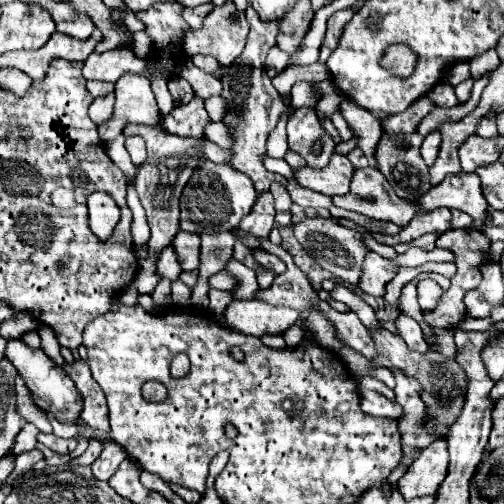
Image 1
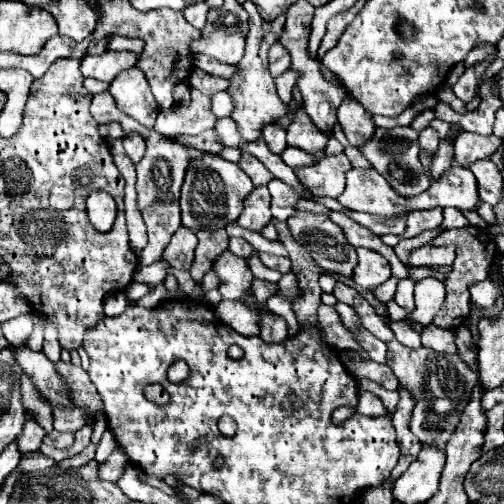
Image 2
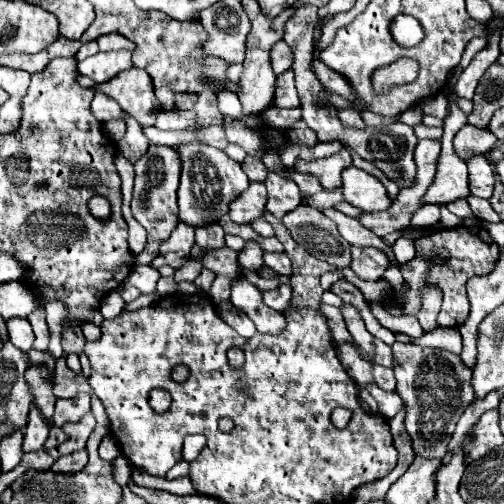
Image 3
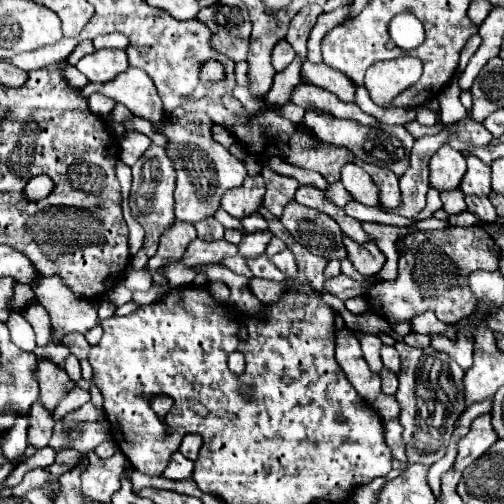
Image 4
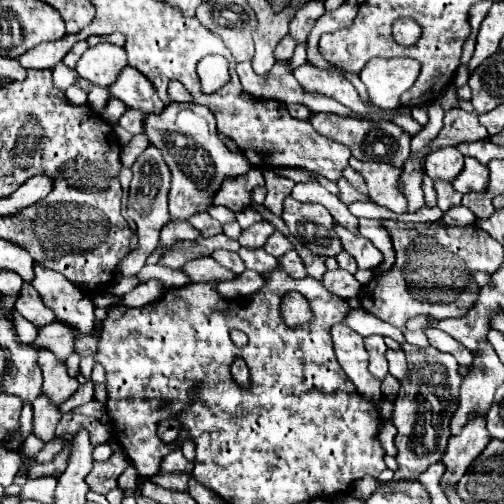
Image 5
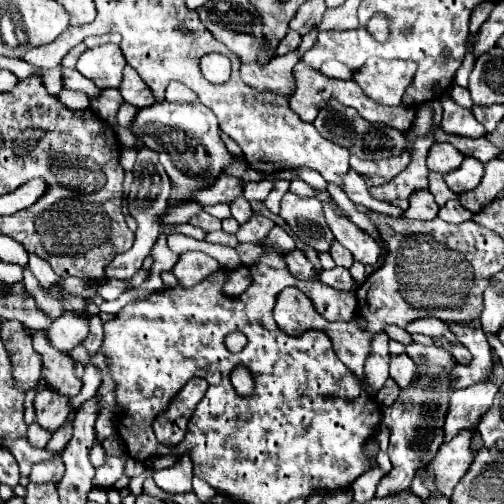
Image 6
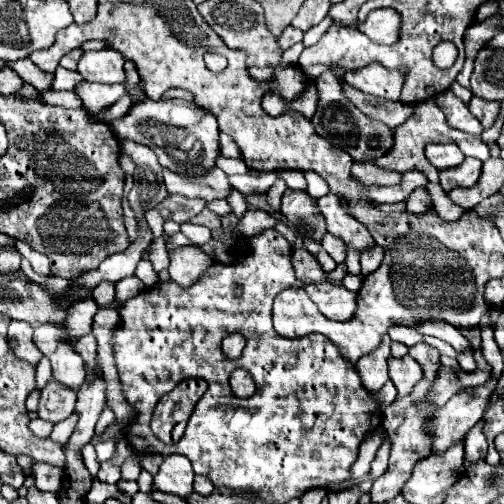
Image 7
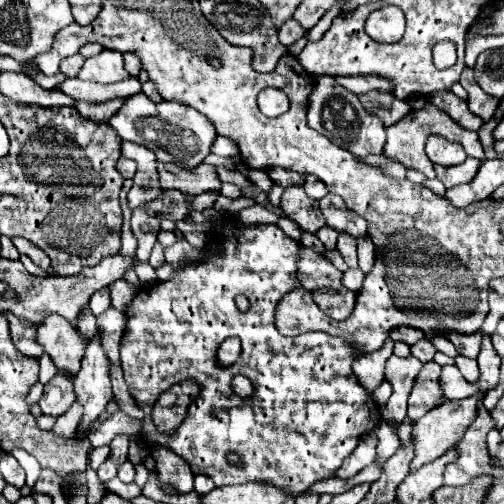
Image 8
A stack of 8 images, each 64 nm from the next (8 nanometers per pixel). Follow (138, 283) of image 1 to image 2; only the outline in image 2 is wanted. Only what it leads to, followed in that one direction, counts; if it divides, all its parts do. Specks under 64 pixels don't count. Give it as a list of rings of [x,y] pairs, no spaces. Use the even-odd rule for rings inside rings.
[[[132,282],[130,286],[128,286],[128,290],[126,290],[126,296],[128,296],[128,300],[130,302],[134,302],[134,300],[138,300],[138,298],[142,298],[144,294],[148,294],[150,292],[150,288],[148,286],[144,286],[144,284],[136,284],[136,282]]]

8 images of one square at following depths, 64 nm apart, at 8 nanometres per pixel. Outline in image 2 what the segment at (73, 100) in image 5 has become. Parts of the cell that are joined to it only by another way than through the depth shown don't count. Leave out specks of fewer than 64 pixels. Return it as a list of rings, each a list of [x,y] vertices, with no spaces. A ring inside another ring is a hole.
[[[130,68],[120,72],[112,82],[108,92],[114,96],[118,108],[144,124],[146,128],[154,126],[156,114],[159,113],[159,106],[156,104],[156,98],[150,92],[150,84],[140,72],[140,68]],[[202,152],[200,158],[190,160],[182,184],[182,224],[190,230],[216,230],[224,228],[226,222],[234,222],[240,214],[240,204],[248,192],[252,192],[252,180],[238,168],[236,162],[224,160],[220,154]]]

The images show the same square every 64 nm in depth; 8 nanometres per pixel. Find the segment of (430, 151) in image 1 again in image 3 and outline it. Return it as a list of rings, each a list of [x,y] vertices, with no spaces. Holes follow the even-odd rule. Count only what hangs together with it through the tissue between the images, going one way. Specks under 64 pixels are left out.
[[[416,124],[414,132],[418,132],[418,140],[422,138],[440,138],[442,136],[442,128],[430,128],[424,124]]]

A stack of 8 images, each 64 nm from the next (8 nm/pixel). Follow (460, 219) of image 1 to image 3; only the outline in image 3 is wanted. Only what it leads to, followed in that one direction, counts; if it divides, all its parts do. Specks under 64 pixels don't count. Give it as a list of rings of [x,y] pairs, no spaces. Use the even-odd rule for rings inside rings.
[[[442,206],[442,210],[440,210],[440,222],[442,222],[444,228],[454,228],[454,226],[460,226],[462,220],[458,216],[454,216],[452,212],[448,212],[446,206]]]

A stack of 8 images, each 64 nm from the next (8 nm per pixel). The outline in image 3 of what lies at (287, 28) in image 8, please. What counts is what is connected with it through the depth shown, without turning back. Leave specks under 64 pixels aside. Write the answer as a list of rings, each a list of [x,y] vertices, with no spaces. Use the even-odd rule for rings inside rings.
[[[280,40],[276,46],[272,46],[272,68],[276,74],[280,74],[290,66],[292,66],[292,50],[288,48],[288,44]]]

